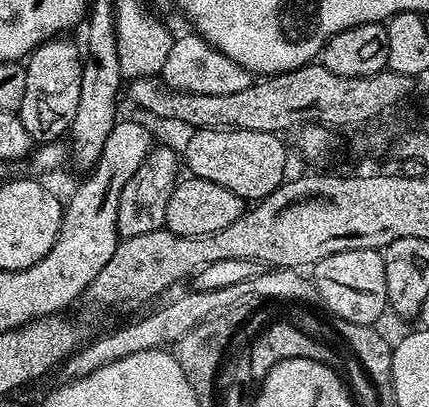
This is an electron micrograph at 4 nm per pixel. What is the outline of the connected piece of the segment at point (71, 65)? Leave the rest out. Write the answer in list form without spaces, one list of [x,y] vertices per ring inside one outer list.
[[[66,36],[45,39],[32,49],[25,61],[25,99],[17,116],[29,131],[32,142],[46,143],[66,138],[71,132],[73,115],[77,115],[77,103],[81,100],[81,49]]]

